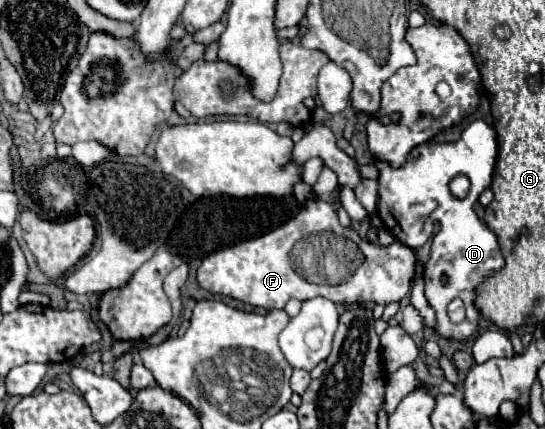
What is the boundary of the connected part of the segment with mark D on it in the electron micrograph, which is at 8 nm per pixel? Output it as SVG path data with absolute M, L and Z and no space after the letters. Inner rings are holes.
M484 123L484 129L480 131L468 127L458 141L424 143L418 149L418 159L410 159L408 155L406 163L396 169L390 163L374 158L374 164L378 168L378 215L396 237L396 241L410 249L422 247L432 237L432 218L438 220L440 229L431 239L430 257L424 265L426 297L436 311L440 337L468 339L478 325L478 311L474 315L474 289L490 275L490 271L504 265L498 241L492 241L496 239L496 235L478 219L472 209L478 195L490 187L494 175L498 155L496 129L488 123ZM460 173L468 175L472 183L470 195L466 199L454 199L448 191L448 183ZM388 213L396 223L388 223ZM442 277L446 277L446 283L442 281ZM454 297L460 297L466 305L466 319L462 323L452 323L446 315L446 307Z

